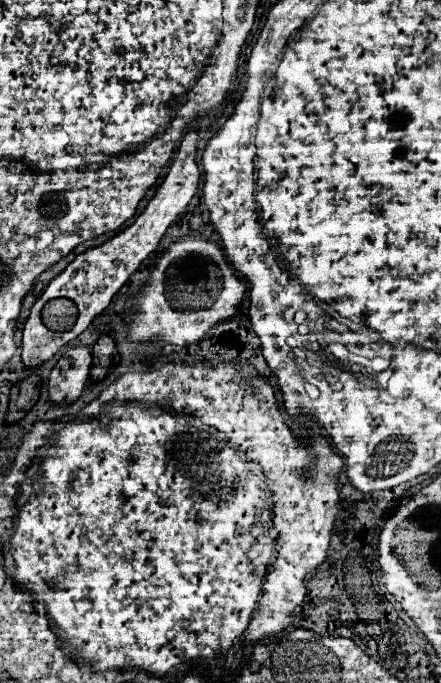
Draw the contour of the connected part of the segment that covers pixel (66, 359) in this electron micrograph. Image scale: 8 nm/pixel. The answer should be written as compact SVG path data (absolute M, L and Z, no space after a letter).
M72 346L52 368L48 380L48 394L54 402L74 402L86 384L92 366L92 352L88 346Z

